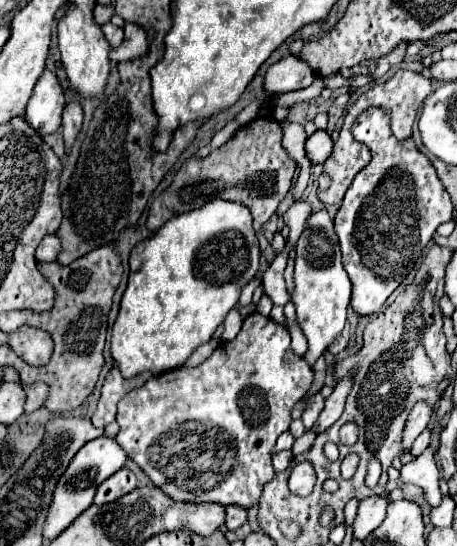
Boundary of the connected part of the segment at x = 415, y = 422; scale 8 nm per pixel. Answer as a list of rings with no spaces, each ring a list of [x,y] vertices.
[[[418,402],[418,404],[412,408],[412,412],[410,412],[408,418],[406,418],[404,430],[402,430],[402,452],[394,458],[392,466],[396,466],[396,468],[402,466],[402,458],[404,458],[406,454],[410,454],[416,436],[430,424],[430,418],[432,418],[432,412],[430,412],[428,404]]]

